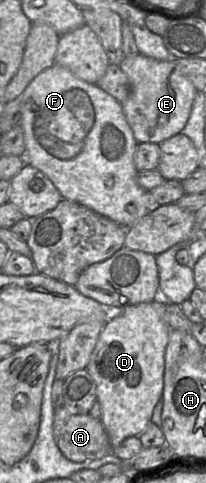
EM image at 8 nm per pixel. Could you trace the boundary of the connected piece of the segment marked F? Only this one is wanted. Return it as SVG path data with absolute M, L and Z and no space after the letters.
M55 63L50 68L47 68L46 70L38 74L29 83L29 85L20 95L20 105L21 120L18 125L22 127L24 132L24 141L26 146L25 153L29 155L30 165L44 173L58 189L64 199L83 205L93 210L94 212L109 218L117 224L126 227L134 226L145 215L147 215L151 211L156 210L156 208L159 206L159 204L151 195L150 191L141 188L137 184L136 178L138 171L134 164L134 152L138 143L135 140L132 130L127 123L121 103L118 102L114 97L99 88L96 84L90 84L77 78L70 70Z

